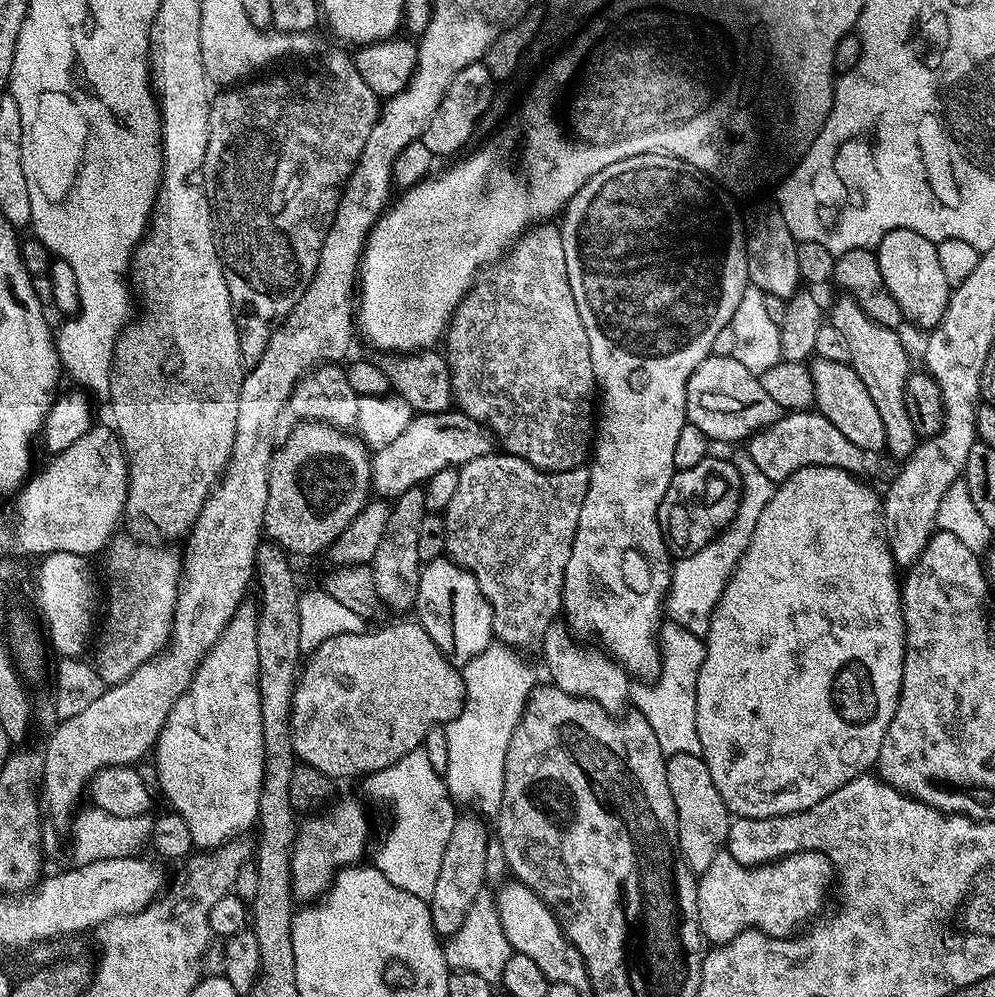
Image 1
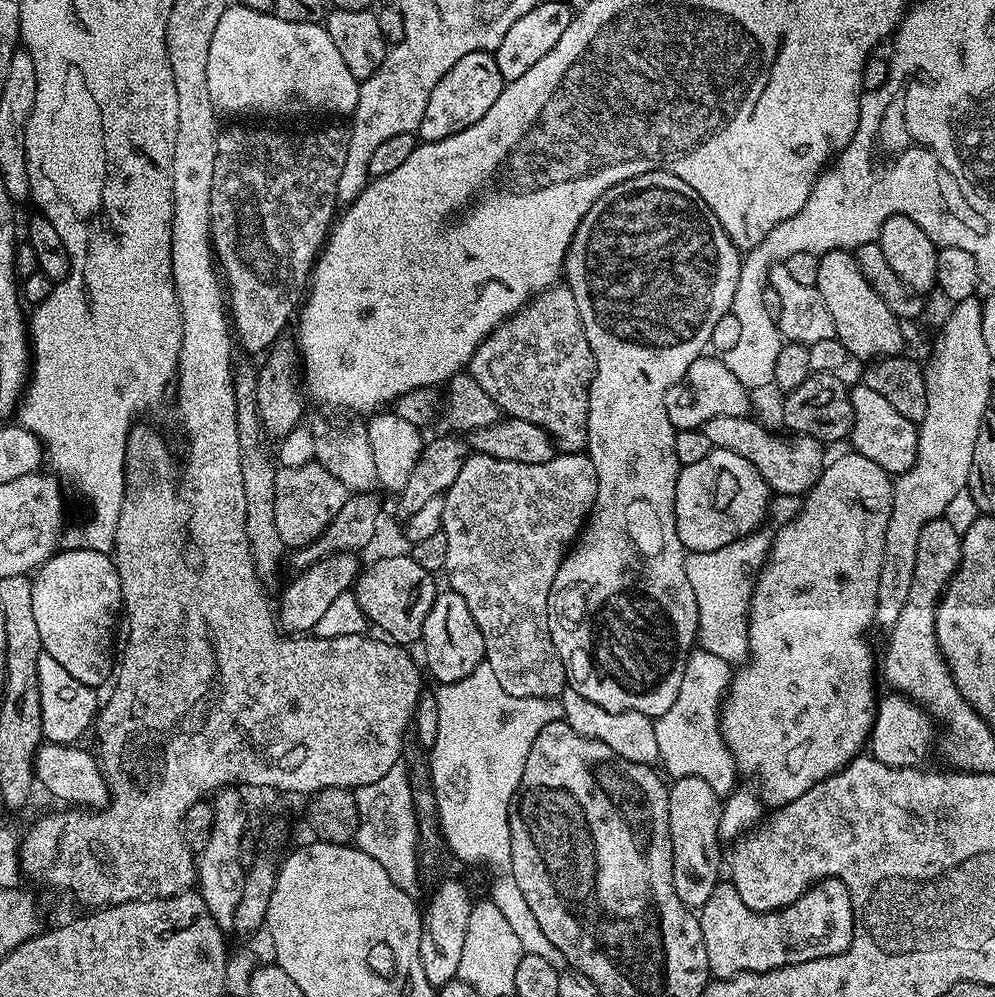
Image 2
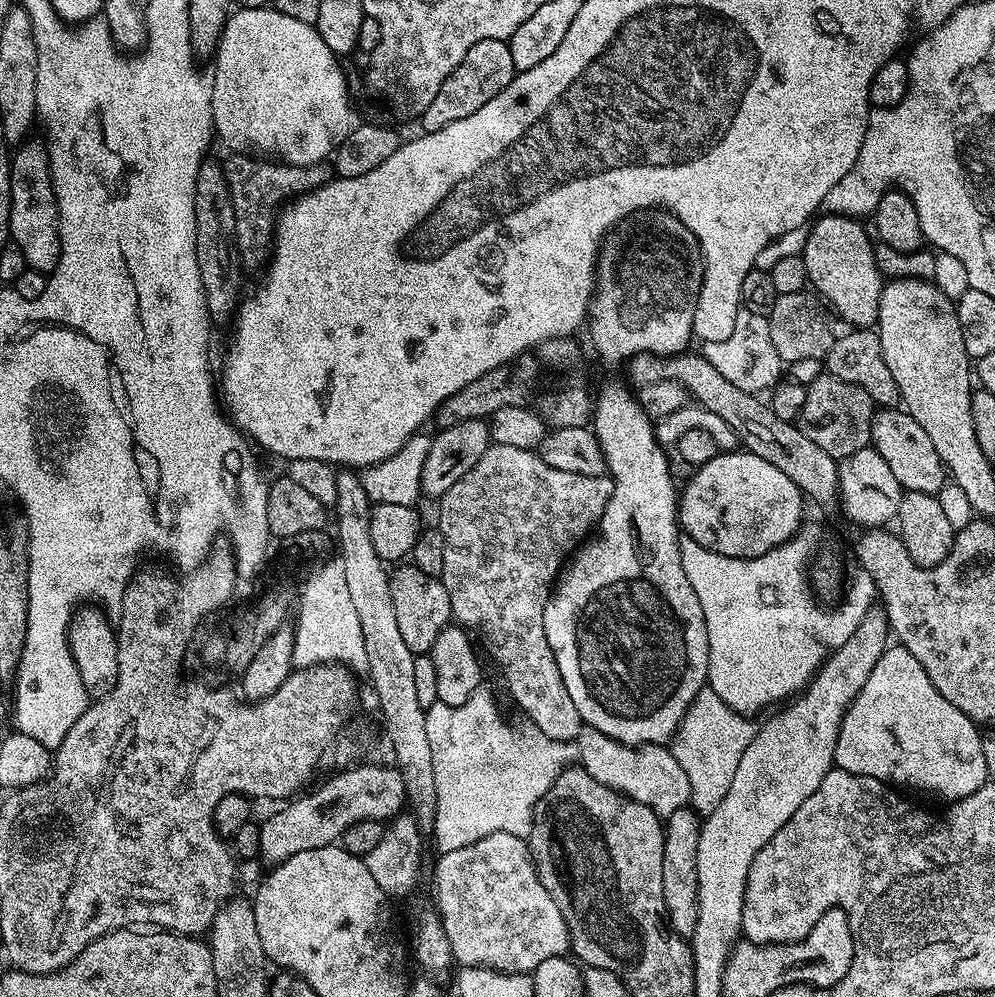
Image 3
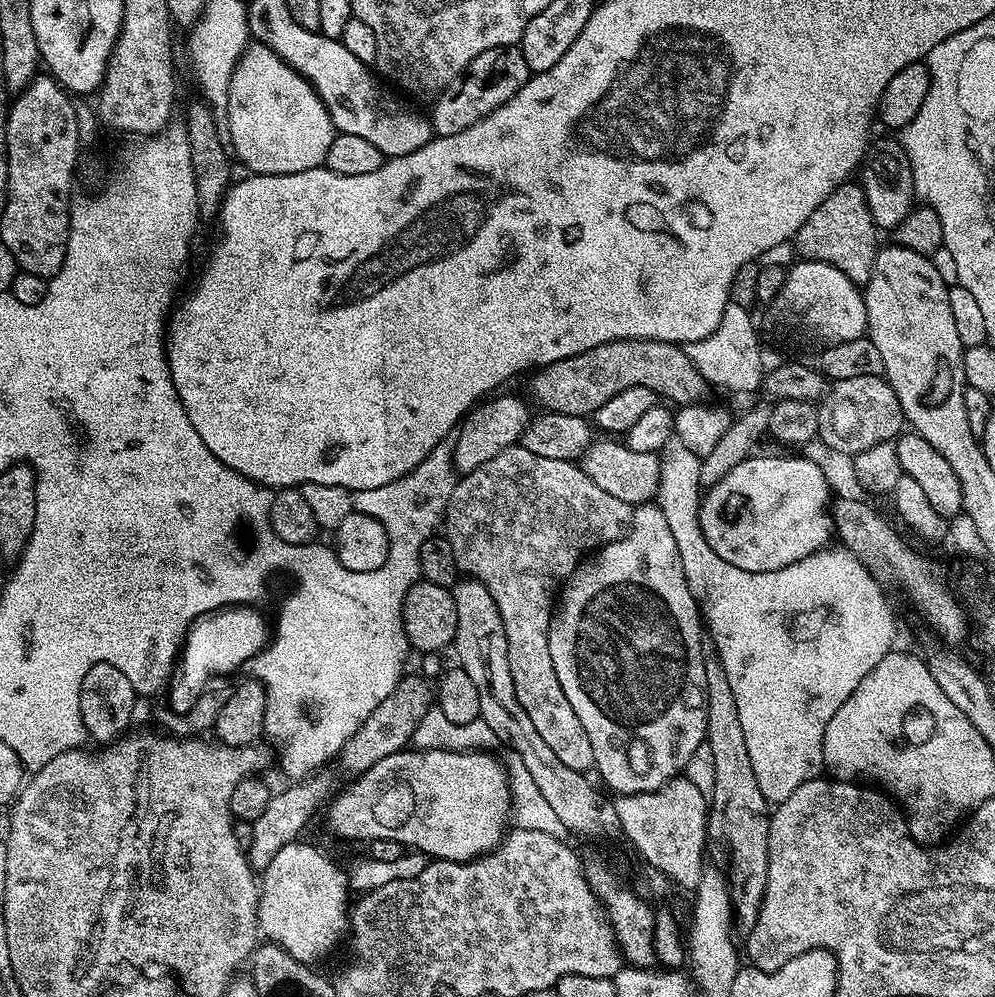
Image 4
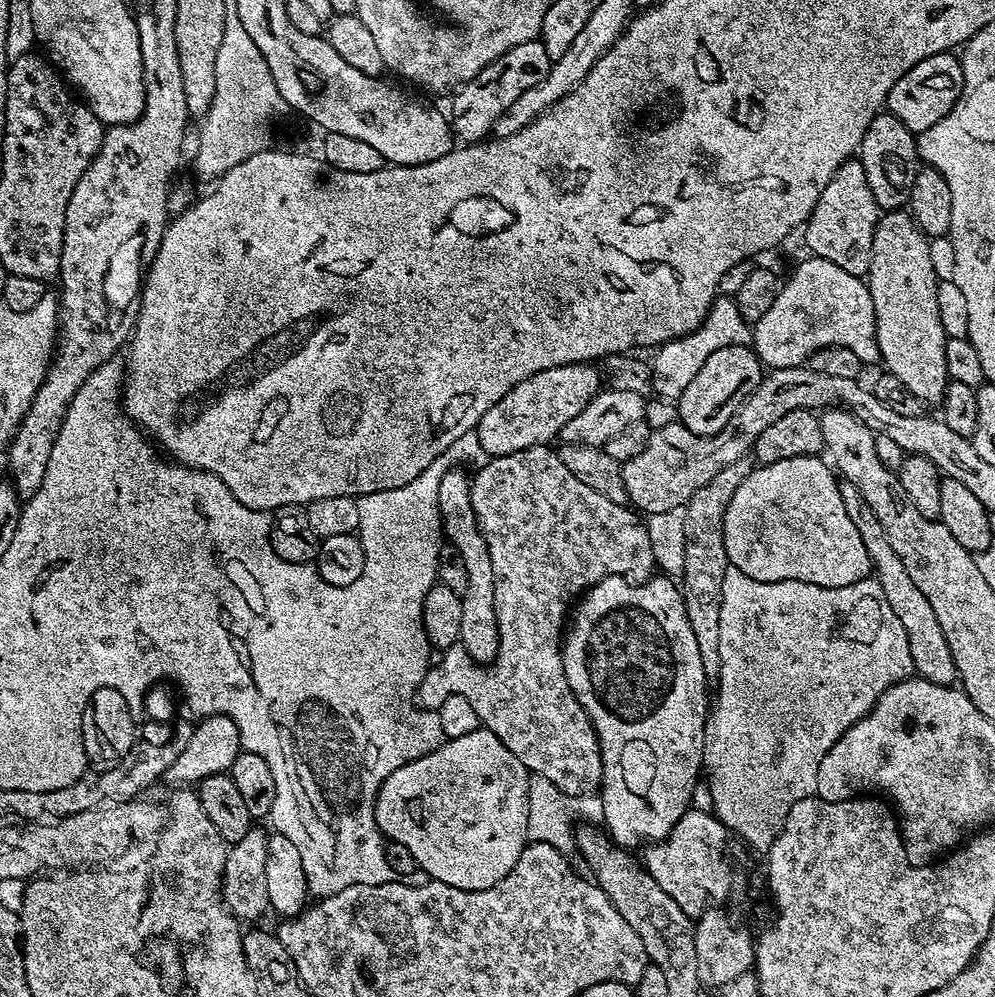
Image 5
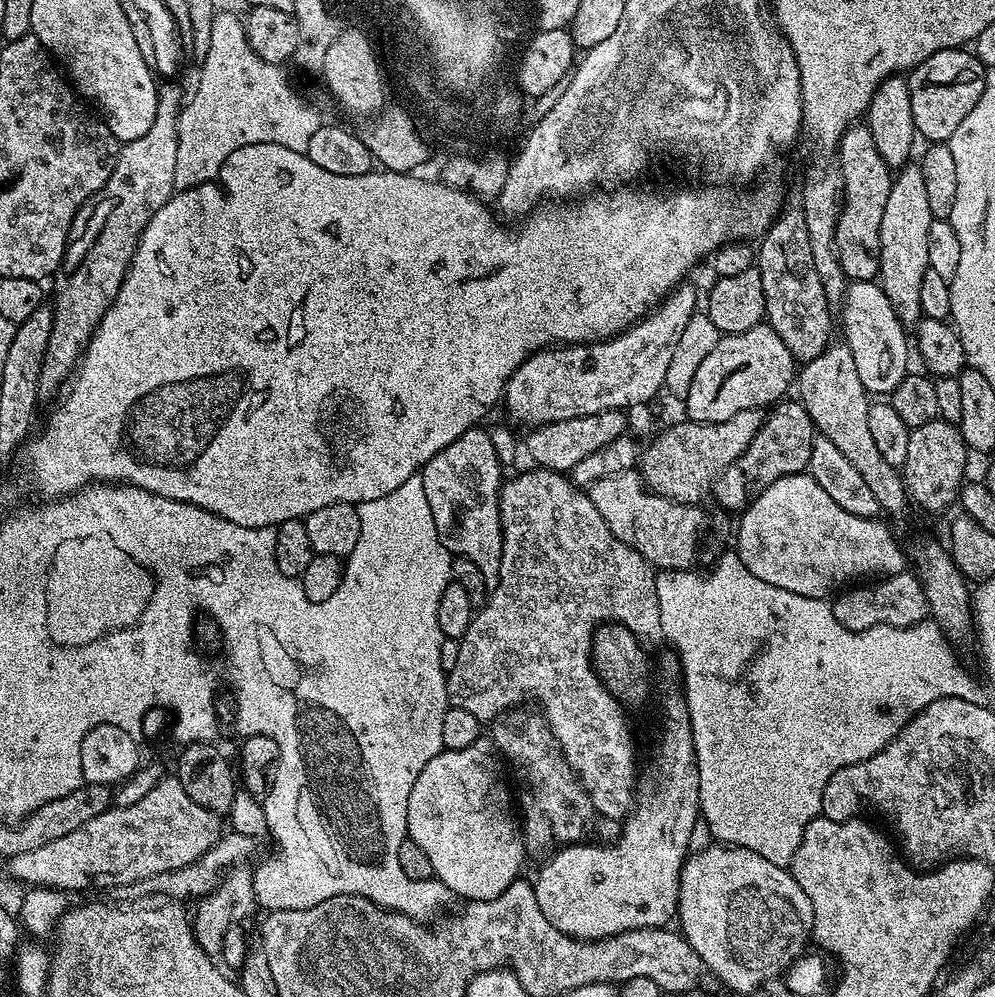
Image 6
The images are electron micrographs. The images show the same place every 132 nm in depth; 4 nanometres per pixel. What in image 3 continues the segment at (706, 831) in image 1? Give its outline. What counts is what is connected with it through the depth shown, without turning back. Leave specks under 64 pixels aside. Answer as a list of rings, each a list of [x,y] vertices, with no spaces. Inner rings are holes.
[[[691,807],[681,808],[679,812],[667,817],[664,824],[664,849],[662,850],[662,898],[666,923],[678,935],[691,938],[694,926],[698,926],[698,838],[700,837],[701,817]]]

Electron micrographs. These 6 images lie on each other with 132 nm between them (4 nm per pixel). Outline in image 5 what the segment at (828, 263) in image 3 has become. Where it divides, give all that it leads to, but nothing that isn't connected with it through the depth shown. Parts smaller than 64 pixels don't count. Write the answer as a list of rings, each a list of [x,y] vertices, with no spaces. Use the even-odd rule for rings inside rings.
[[[858,158],[842,162],[834,178],[826,182],[826,190],[822,190],[818,206],[814,206],[807,224],[803,225],[802,233],[809,248],[807,251],[813,256],[826,258],[826,262],[834,262],[834,266],[842,266],[846,274],[867,277],[877,219],[878,209],[874,194],[870,194],[870,182],[866,182],[866,170],[862,170],[862,162]]]

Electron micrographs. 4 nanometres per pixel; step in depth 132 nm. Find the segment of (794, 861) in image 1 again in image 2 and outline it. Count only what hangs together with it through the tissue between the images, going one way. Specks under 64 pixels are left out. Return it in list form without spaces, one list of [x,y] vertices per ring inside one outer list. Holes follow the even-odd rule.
[[[825,877],[823,880],[815,883],[812,887],[803,893],[793,904],[789,904],[787,908],[777,908],[775,910],[757,910],[748,908],[746,902],[742,902],[742,898],[738,898],[738,890],[730,882],[721,882],[717,884],[714,894],[710,894],[706,906],[702,906],[698,910],[700,925],[702,926],[702,942],[706,942],[706,958],[708,959],[709,973],[715,979],[728,980],[732,976],[737,976],[743,972],[769,972],[775,968],[785,968],[788,964],[801,964],[802,962],[810,962],[818,958],[826,958],[827,956],[840,956],[852,941],[852,931],[854,930],[854,914],[852,913],[852,899],[850,898],[850,890],[844,885],[839,877]]]

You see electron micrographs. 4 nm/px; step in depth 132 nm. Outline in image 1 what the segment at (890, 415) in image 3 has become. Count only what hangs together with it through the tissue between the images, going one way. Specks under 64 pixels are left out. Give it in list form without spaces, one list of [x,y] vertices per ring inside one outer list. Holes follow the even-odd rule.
[[[816,358],[811,361],[810,367],[816,395],[815,411],[834,422],[834,426],[838,426],[838,430],[854,442],[854,446],[862,446],[862,450],[881,451],[886,438],[886,430],[882,430],[882,417],[870,399],[870,390],[862,386],[862,378],[858,378],[852,365]]]

